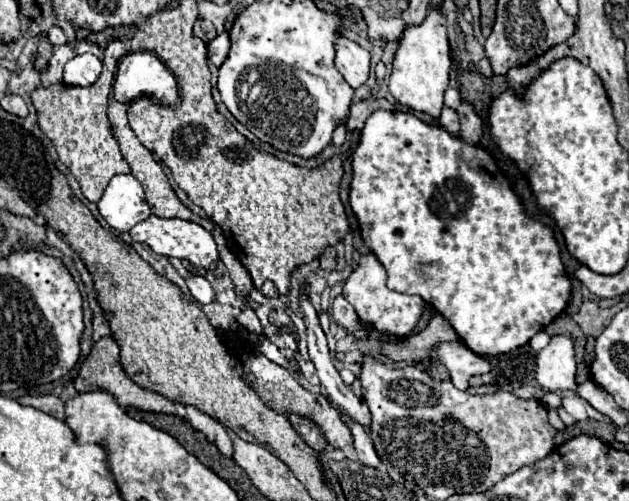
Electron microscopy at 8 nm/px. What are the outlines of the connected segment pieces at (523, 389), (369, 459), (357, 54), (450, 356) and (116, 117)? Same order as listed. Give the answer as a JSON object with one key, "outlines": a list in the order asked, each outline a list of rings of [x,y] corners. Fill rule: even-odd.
{"outlines":[[[[526,384],[521,385],[516,390],[512,390],[512,394],[514,396],[520,396],[520,398],[536,398],[536,400],[540,400],[544,396],[544,392],[540,388]]],[[[338,408],[338,412],[340,412],[342,422],[344,422],[344,424],[350,428],[350,432],[352,432],[354,450],[356,450],[356,454],[358,454],[358,460],[360,460],[362,464],[366,464],[366,466],[380,466],[380,458],[376,458],[376,450],[374,450],[372,440],[368,438],[368,434],[366,434],[366,430],[364,430],[364,426],[358,424],[350,414],[344,414],[340,408]]],[[[336,34],[336,68],[344,76],[344,80],[358,88],[366,82],[370,72],[370,52],[364,50],[360,44]]],[[[460,342],[440,344],[438,350],[434,354],[430,354],[430,358],[440,360],[450,370],[452,384],[456,388],[460,388],[460,390],[468,388],[468,378],[470,376],[474,376],[474,374],[486,374],[486,372],[492,370],[492,364],[488,360],[484,360],[478,354],[474,354],[472,350],[468,350]]],[[[108,98],[108,120],[110,120],[110,126],[112,126],[112,134],[114,134],[114,138],[118,140],[118,144],[120,144],[120,152],[122,152],[124,160],[130,164],[132,174],[134,174],[134,176],[140,180],[140,184],[144,186],[146,202],[148,202],[148,206],[150,206],[152,214],[156,214],[156,216],[160,216],[160,218],[182,218],[182,220],[193,221],[204,227],[206,230],[212,232],[212,230],[216,227],[212,220],[192,214],[192,212],[190,212],[190,210],[188,210],[188,208],[186,208],[186,206],[178,200],[178,196],[174,194],[174,190],[172,190],[172,186],[170,186],[168,178],[166,178],[166,174],[164,174],[162,166],[154,160],[152,152],[150,152],[150,150],[146,150],[146,148],[140,144],[140,140],[136,138],[136,134],[134,134],[134,132],[132,132],[132,128],[128,126],[126,110],[128,110],[128,104],[120,104],[120,102],[116,102],[116,100]]]]}

